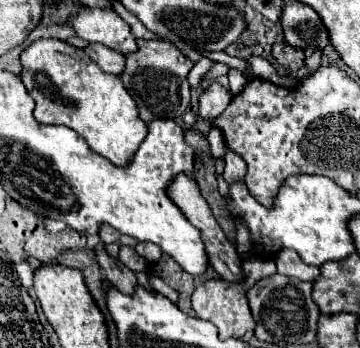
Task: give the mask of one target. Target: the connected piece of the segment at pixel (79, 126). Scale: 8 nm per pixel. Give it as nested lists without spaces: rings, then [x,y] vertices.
[[[40,38],[32,42],[20,56],[22,82],[36,102],[34,118],[42,124],[64,124],[86,138],[88,146],[114,162],[128,166],[136,148],[148,134],[146,122],[138,116],[134,98],[124,88],[120,76],[106,74],[80,48],[62,40]]]

